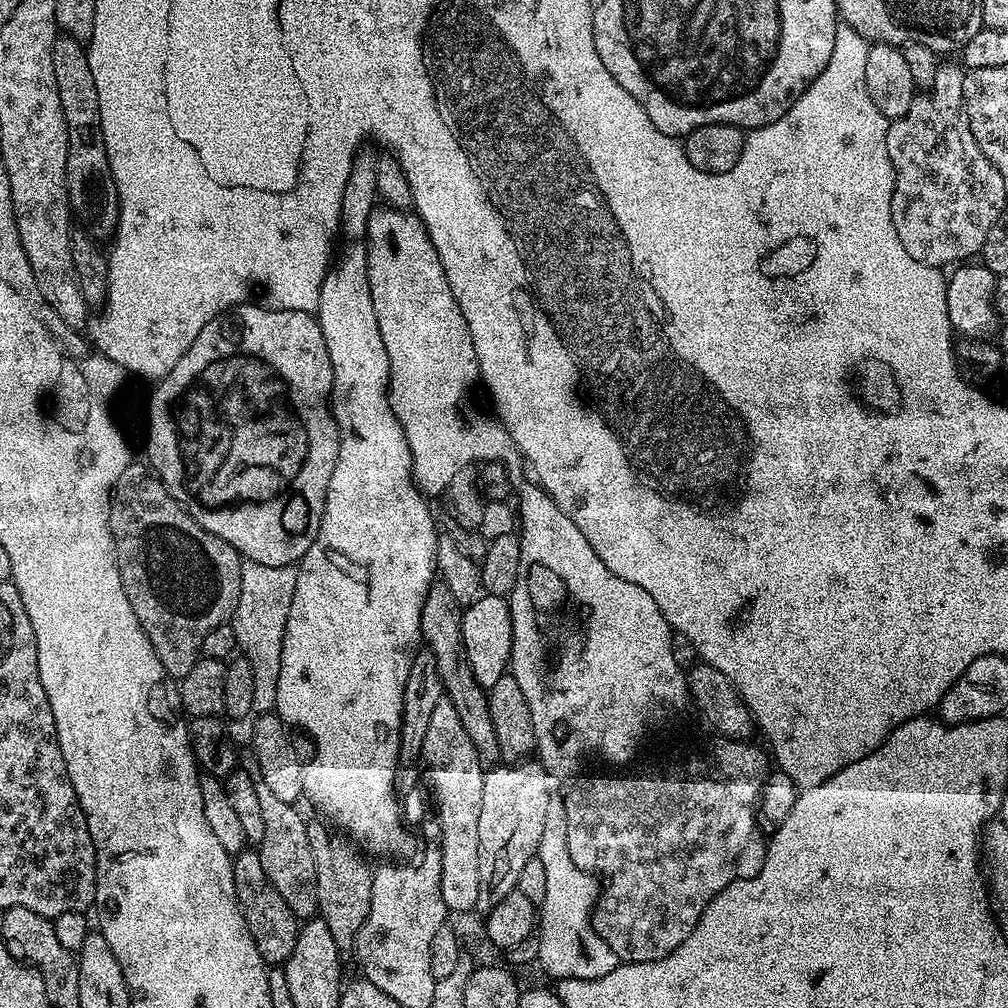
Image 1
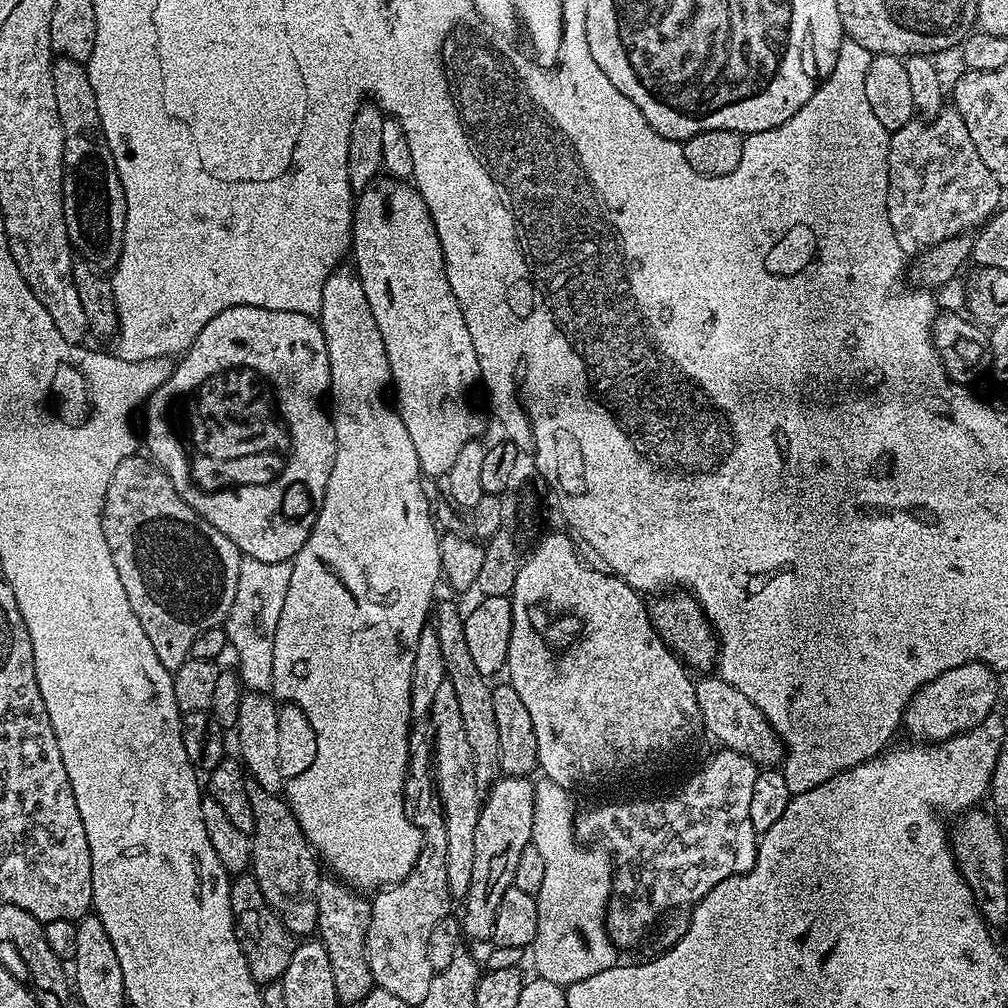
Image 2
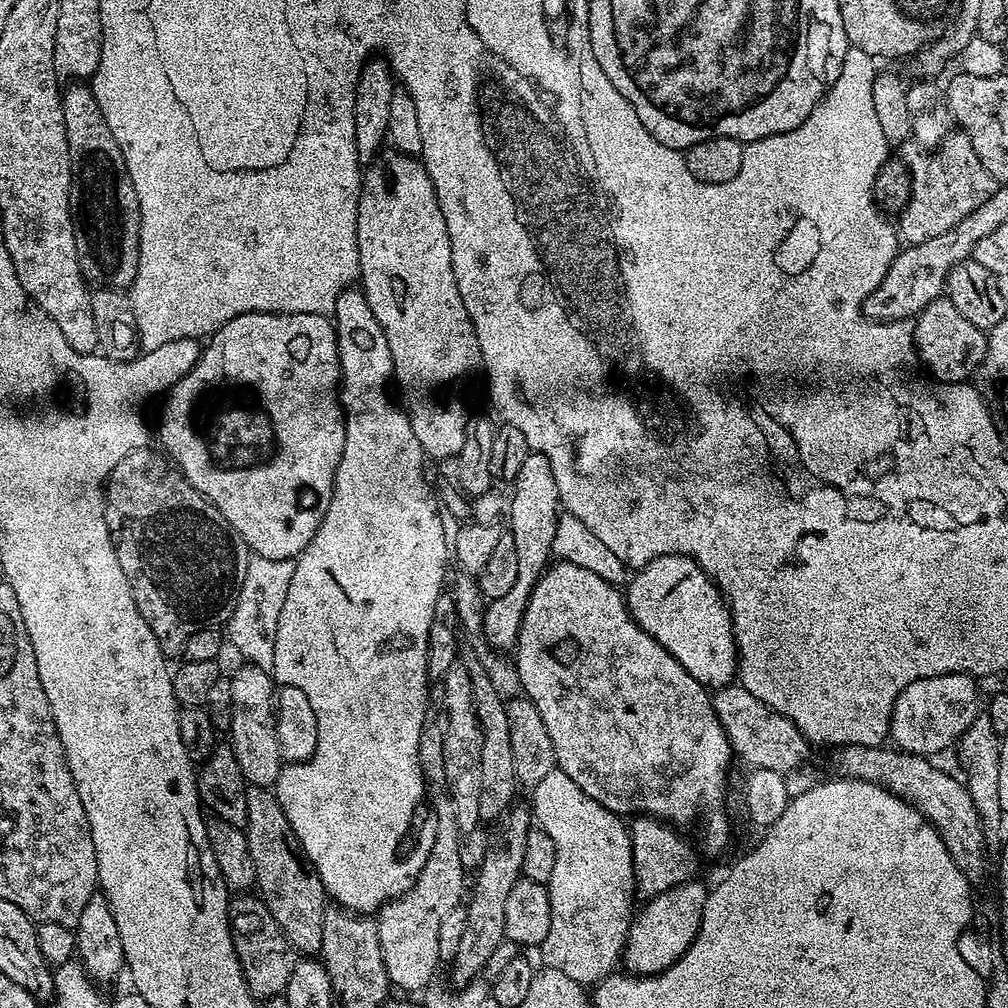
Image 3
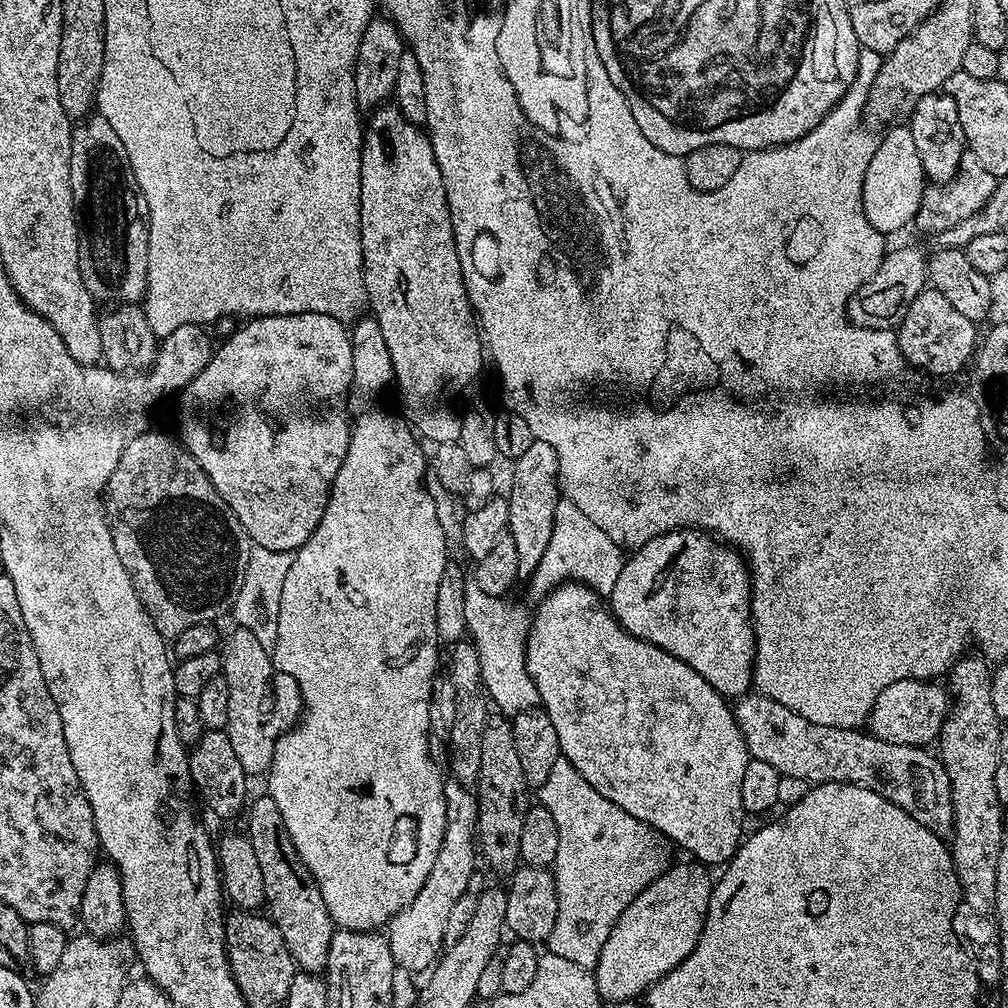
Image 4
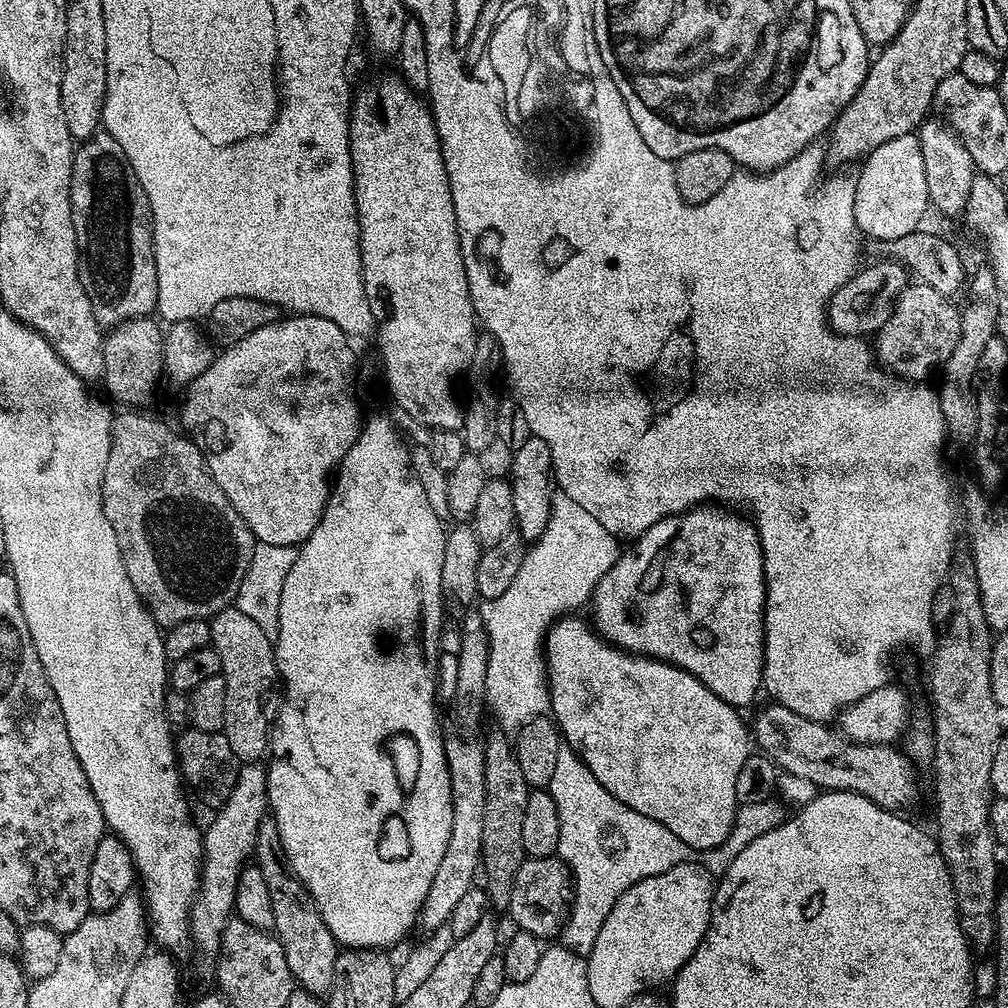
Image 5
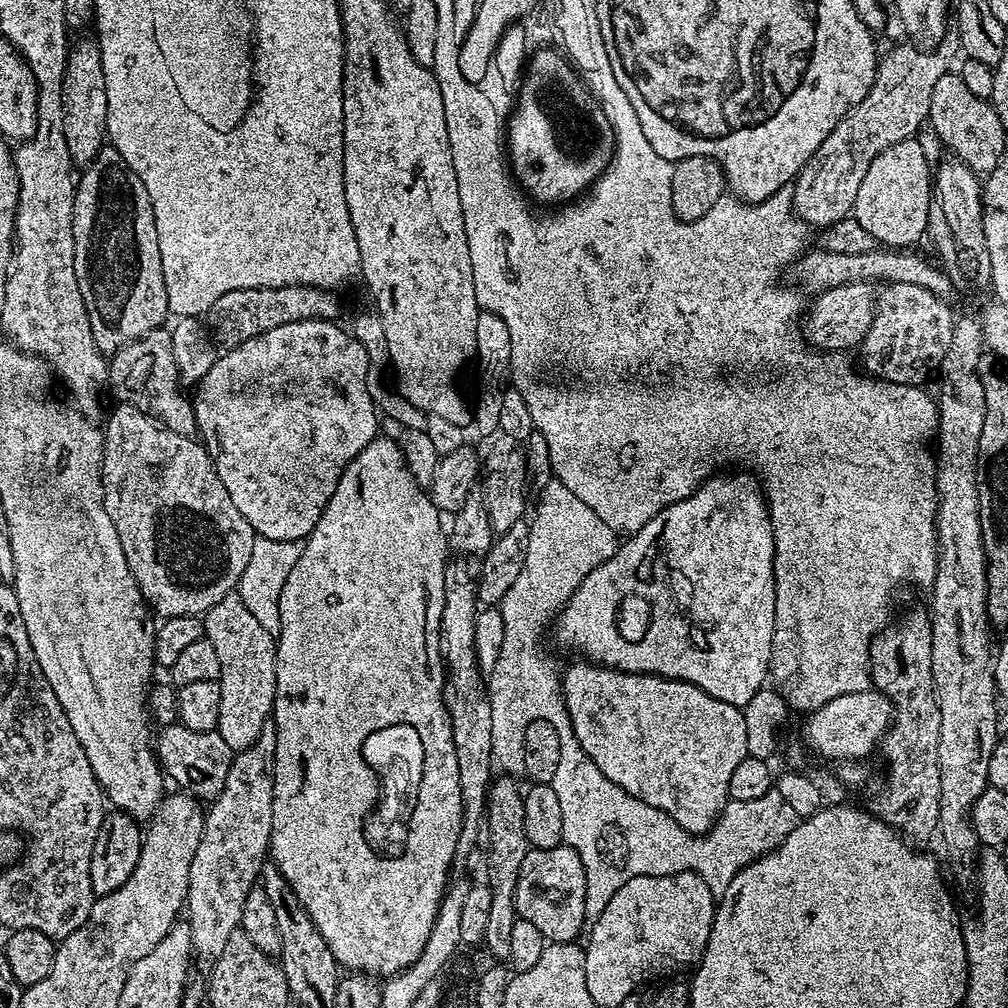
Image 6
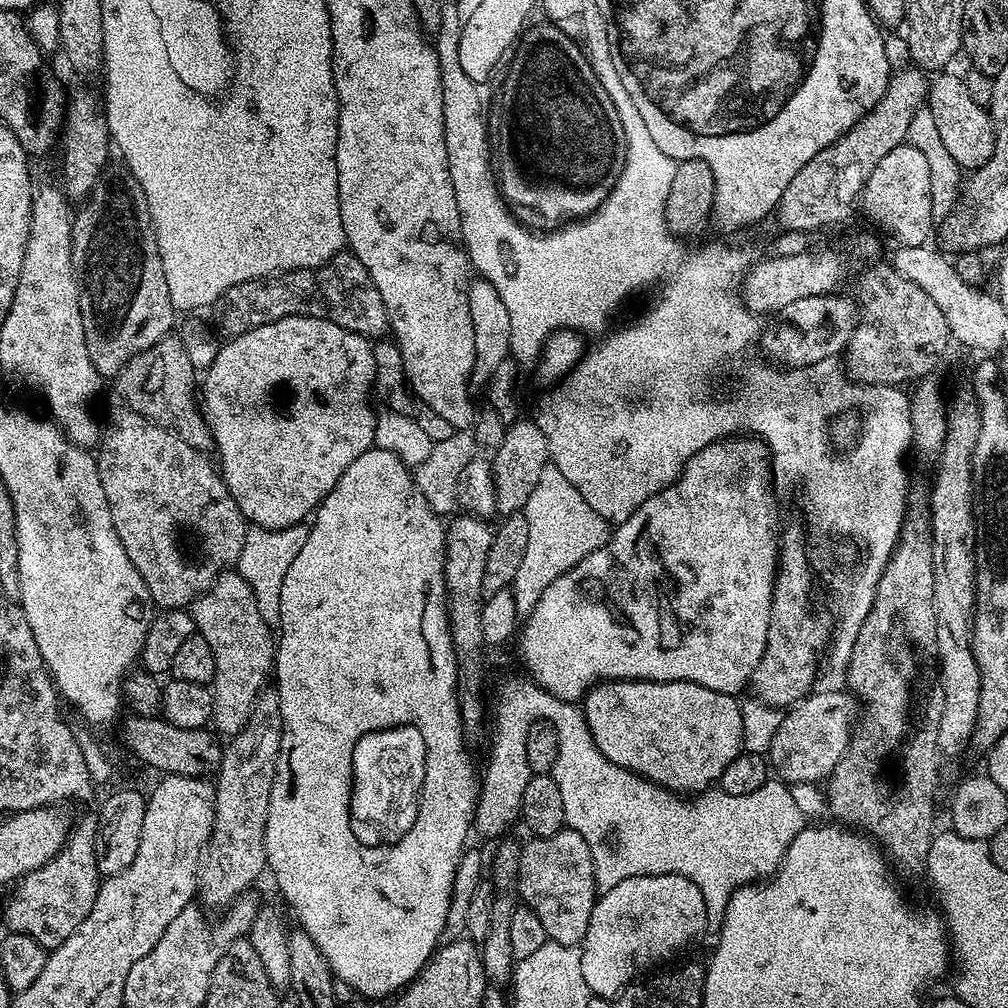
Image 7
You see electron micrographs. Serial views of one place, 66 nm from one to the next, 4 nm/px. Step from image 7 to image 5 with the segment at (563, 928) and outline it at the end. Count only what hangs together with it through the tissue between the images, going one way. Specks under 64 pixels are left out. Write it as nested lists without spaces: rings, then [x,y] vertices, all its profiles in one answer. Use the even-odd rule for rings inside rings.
[[[533,856],[526,858],[518,870],[518,878],[514,878],[514,890],[510,894],[507,915],[512,915],[512,920],[516,923],[515,927],[522,932],[529,932],[541,938],[547,936],[561,935],[565,920],[570,915],[569,904],[573,899],[574,889],[570,879],[570,873],[567,864],[556,856]]]

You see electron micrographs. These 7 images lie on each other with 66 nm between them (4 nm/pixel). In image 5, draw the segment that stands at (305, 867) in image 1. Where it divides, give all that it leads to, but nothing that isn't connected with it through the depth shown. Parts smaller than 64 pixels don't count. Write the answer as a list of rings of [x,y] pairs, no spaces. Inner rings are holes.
[[[265,819],[260,827],[260,837],[256,839],[255,855],[266,878],[266,887],[270,889],[270,906],[274,906],[274,932],[286,954],[286,966],[290,966],[293,981],[305,988],[310,994],[324,998],[329,995],[332,983],[335,982],[335,960],[338,945],[334,934],[322,922],[322,914],[304,883],[296,877],[284,858],[282,838],[278,834],[275,820]]]

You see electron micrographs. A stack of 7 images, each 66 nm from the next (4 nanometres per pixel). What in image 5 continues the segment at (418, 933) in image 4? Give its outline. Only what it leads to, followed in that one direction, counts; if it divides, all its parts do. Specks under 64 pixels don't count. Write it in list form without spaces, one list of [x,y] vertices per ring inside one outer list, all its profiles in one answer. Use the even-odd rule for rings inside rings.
[[[456,740],[445,743],[444,757],[448,763],[450,784],[452,786],[452,805],[454,806],[454,826],[450,828],[450,842],[446,846],[446,854],[443,855],[441,865],[434,874],[434,882],[431,883],[430,891],[423,904],[420,915],[421,925],[428,927],[428,930],[435,930],[443,927],[452,917],[455,906],[458,906],[459,899],[466,894],[466,890],[473,887],[475,876],[477,879],[478,869],[481,865],[481,844],[483,821],[486,815],[486,766],[484,765],[484,745],[476,742],[471,744],[468,740]]]

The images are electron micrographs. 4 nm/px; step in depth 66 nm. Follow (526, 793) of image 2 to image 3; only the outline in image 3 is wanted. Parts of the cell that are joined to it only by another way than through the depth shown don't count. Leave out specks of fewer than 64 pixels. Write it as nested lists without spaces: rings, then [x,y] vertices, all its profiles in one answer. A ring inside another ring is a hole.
[[[513,806],[503,817],[500,828],[500,840],[496,840],[488,848],[484,861],[480,864],[480,873],[476,876],[476,885],[471,885],[470,895],[466,900],[466,931],[458,941],[458,954],[450,962],[453,985],[463,986],[477,979],[483,973],[486,962],[490,962],[490,954],[498,950],[503,942],[506,926],[506,897],[510,890],[521,879],[522,854],[526,846],[526,834],[534,817],[527,807]]]

